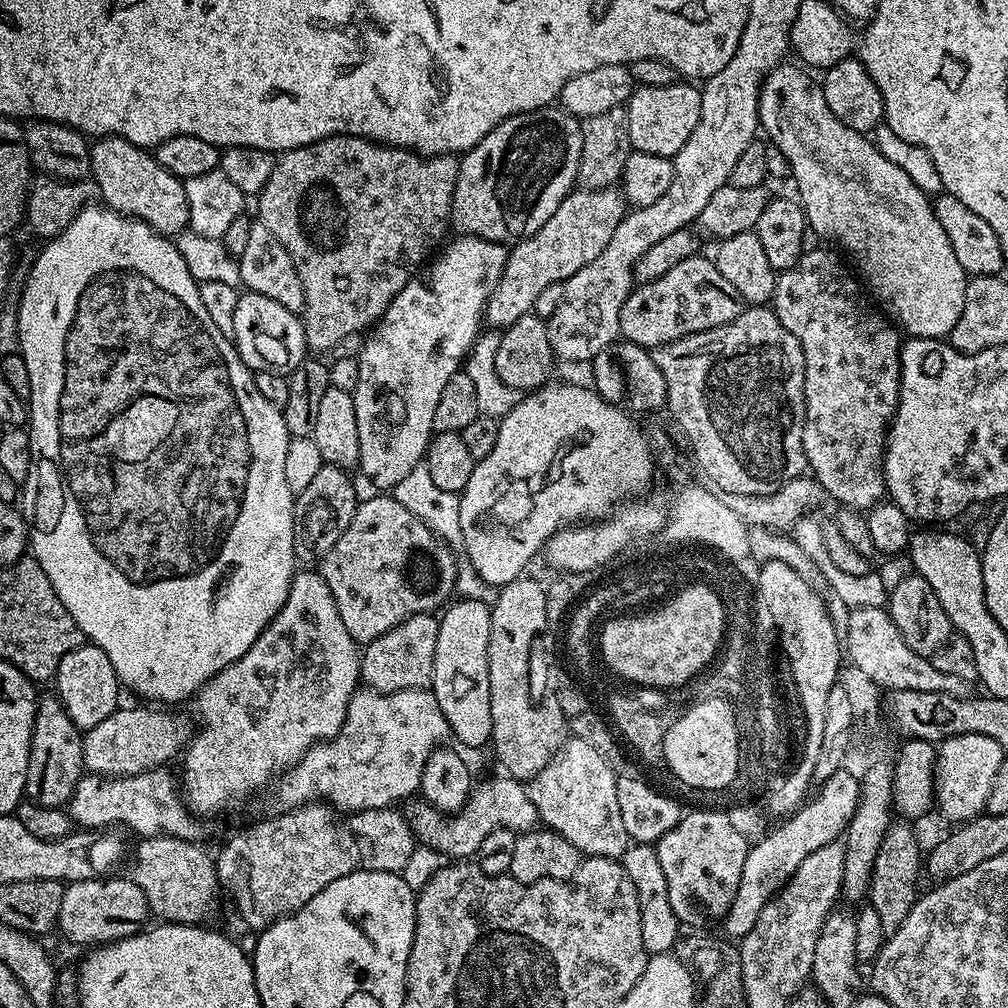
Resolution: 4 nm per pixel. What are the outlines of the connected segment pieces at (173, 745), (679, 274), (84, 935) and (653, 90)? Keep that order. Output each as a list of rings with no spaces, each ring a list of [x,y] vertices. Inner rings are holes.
[[[144,706],[148,708],[124,708],[117,707],[110,718],[105,718],[103,722],[98,722],[98,726],[87,729],[83,733],[84,745],[82,754],[84,755],[84,768],[89,773],[97,776],[137,776],[143,772],[152,772],[156,768],[164,768],[167,760],[172,760],[181,755],[181,752],[188,747],[189,740],[194,735],[194,724],[191,724],[184,716],[179,716],[176,712],[159,712],[159,707]]]
[[[697,254],[678,262],[662,278],[633,287],[622,306],[620,336],[639,348],[661,348],[683,336],[734,322],[745,307],[738,290],[718,270],[715,259],[707,260],[704,254]]]
[[[112,878],[73,880],[65,887],[61,905],[58,906],[56,924],[58,931],[70,943],[103,946],[113,940],[125,940],[128,936],[134,936],[149,923],[146,894],[142,894],[140,887],[130,878],[108,879]]]
[[[677,82],[670,86],[637,87],[626,107],[633,149],[675,158],[678,150],[686,146],[686,138],[694,134],[694,126],[698,126],[698,118],[702,114],[702,98],[700,88],[695,83]]]

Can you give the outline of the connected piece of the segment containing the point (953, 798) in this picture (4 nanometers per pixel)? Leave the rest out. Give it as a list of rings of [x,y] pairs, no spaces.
[[[958,734],[939,741],[935,753],[935,799],[934,804],[948,820],[967,822],[976,819],[986,809],[986,798],[990,798],[990,786],[994,776],[998,774],[998,766],[1006,759],[1006,753],[994,738],[986,738],[986,734]]]

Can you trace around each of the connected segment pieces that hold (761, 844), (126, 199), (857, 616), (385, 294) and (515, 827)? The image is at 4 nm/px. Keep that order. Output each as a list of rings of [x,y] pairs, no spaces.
[[[847,767],[839,768],[830,778],[821,781],[816,796],[814,794],[801,805],[799,811],[785,817],[780,826],[767,831],[749,847],[734,902],[730,902],[728,913],[722,921],[725,937],[742,938],[749,933],[758,920],[758,914],[793,876],[801,862],[822,846],[835,843],[847,831],[860,796],[859,779],[855,775],[850,776],[848,771]]]
[[[101,136],[91,145],[91,179],[100,191],[100,200],[121,216],[132,216],[148,224],[161,236],[176,238],[188,228],[190,210],[184,181],[160,165],[149,149],[134,146],[121,136]]]
[[[854,608],[849,614],[849,626],[846,631],[846,654],[850,664],[858,667],[872,679],[880,690],[918,690],[919,692],[941,692],[951,696],[968,696],[969,681],[954,678],[954,674],[942,674],[934,670],[931,659],[920,656],[898,634],[898,626],[888,617],[884,608]]]
[[[328,136],[325,140],[285,152],[277,159],[274,174],[270,174],[270,182],[266,182],[266,186],[258,194],[258,220],[274,233],[274,238],[278,238],[278,242],[282,242],[286,250],[290,250],[290,258],[294,258],[294,266],[302,278],[304,291],[304,342],[311,351],[312,348],[316,351],[313,353],[324,354],[320,352],[326,351],[327,348],[328,351],[335,349],[336,344],[342,342],[342,338],[355,332],[363,333],[364,328],[371,329],[384,315],[390,302],[400,293],[402,286],[406,286],[406,282],[411,280],[421,265],[433,255],[432,247],[445,239],[444,231],[449,231],[450,228],[452,199],[459,169],[460,160],[455,155],[421,156],[419,152],[410,152],[406,148],[392,148],[388,144],[378,144],[375,140],[367,140],[361,136]]]
[[[499,775],[493,780],[484,780],[481,784],[479,781],[459,812],[445,814],[427,804],[423,798],[413,799],[407,805],[409,808],[406,808],[406,815],[417,841],[434,849],[444,858],[472,858],[479,853],[486,834],[494,830],[505,828],[517,834],[533,831],[541,819],[534,802],[530,802],[527,787],[512,776]]]

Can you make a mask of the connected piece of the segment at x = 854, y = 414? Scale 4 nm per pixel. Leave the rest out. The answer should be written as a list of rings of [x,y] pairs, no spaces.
[[[822,246],[818,250],[804,252],[790,266],[790,270],[779,273],[776,277],[776,289],[770,301],[770,307],[775,312],[778,322],[798,338],[798,342],[804,351],[804,429],[802,430],[802,446],[804,447],[804,458],[811,475],[825,488],[825,497],[837,500],[837,505],[845,508],[859,508],[867,510],[885,499],[886,489],[884,486],[884,445],[886,433],[890,427],[890,421],[896,414],[898,398],[900,397],[900,345],[902,343],[901,333],[897,325],[869,297],[862,287],[861,281],[855,275],[847,276],[840,260],[835,256],[835,251]]]

